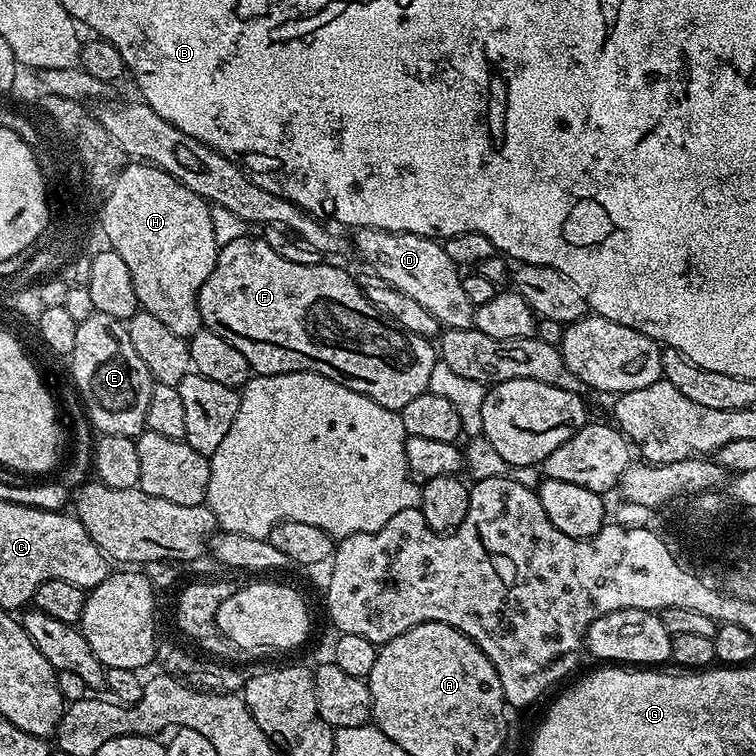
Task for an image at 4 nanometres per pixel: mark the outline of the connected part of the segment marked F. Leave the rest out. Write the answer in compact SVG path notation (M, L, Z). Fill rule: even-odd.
M251 235L243 236L217 251L212 275L206 278L196 301L198 310L207 321L207 331L218 334L218 338L225 338L224 332L228 332L228 323L232 322L232 332L236 332L232 346L242 351L242 358L246 358L255 375L317 372L356 393L365 393L372 401L392 411L404 409L412 398L418 398L418 394L428 391L430 374L438 361L437 349L429 337L414 334L390 319L378 324L372 318L372 311L376 308L364 297L355 275L352 277L350 273L327 262L290 262L279 256L271 243L268 245L264 240L252 239ZM208 292L212 292L216 300L225 296L228 299L224 304L225 309L220 308L215 312L208 308Z

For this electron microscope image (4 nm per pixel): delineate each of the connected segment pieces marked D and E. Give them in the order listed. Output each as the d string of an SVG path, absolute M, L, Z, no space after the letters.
M357 228L354 252L369 264L371 271L379 276L389 288L402 290L409 298L414 298L422 310L426 310L444 328L470 328L474 325L476 305L466 298L462 290L462 276L458 266L446 254L439 239L405 232L387 232L377 228Z
M95 311L90 318L77 323L74 342L76 345L70 357L72 380L76 383L79 403L88 423L97 433L105 436L139 436L145 431L146 406L150 406L154 381L150 370L146 370L146 362L142 362L134 346L130 346L125 321Z

